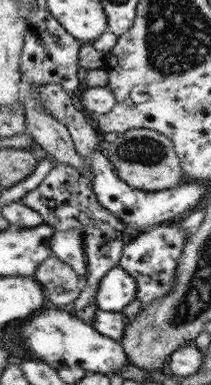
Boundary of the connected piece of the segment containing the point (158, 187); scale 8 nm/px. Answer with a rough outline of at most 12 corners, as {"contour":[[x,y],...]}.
{"contour":[[131,129],[104,145],[119,178],[140,191],[185,180],[169,137]]}

